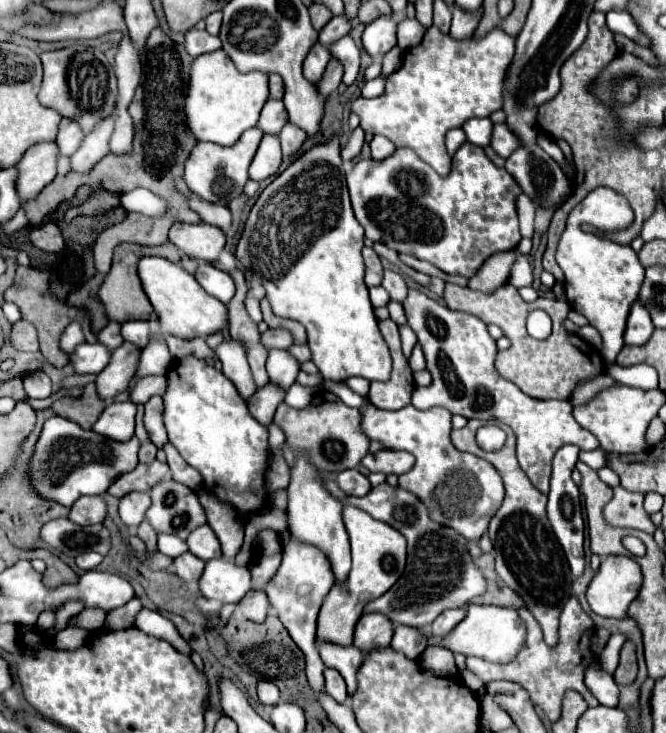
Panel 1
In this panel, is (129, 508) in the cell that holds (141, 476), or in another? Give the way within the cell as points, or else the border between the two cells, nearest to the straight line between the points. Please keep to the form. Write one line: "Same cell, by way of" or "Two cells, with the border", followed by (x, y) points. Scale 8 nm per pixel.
Two cells, with the border (120, 499), (122, 497), (125, 497), (128, 493), (133, 493), (134, 491), (150, 493)

